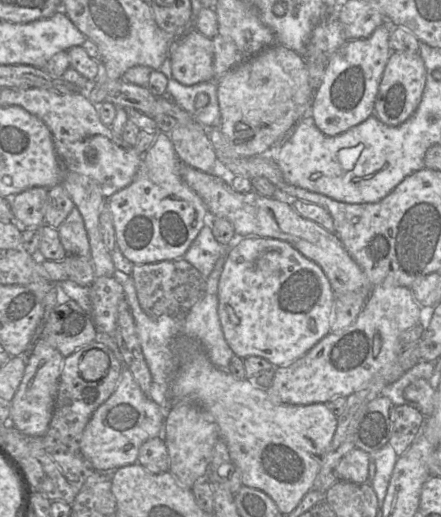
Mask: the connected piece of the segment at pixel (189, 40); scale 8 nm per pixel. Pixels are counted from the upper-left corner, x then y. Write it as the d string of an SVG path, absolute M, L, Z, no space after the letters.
M194 28L170 41L169 59L173 77L182 85L214 81L213 41Z

